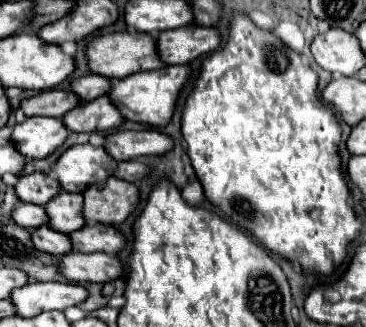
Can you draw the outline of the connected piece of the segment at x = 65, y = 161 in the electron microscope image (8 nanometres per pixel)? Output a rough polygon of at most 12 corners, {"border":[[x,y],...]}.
{"border":[[77,144],[51,166],[65,192],[105,182],[117,162],[103,146]]}

